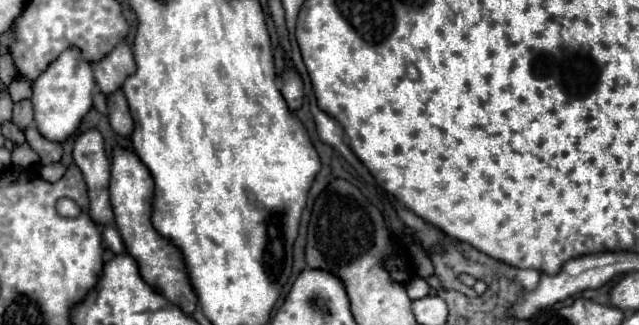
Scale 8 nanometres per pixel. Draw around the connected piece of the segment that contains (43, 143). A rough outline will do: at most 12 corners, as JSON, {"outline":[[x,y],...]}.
{"outline":[[35,125],[25,137],[43,163],[61,159],[61,145],[45,139]]}

